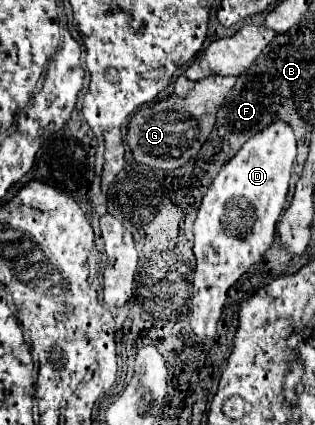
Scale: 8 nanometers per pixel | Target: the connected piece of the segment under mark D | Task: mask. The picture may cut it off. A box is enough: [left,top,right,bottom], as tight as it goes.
[190,121,297,337]

